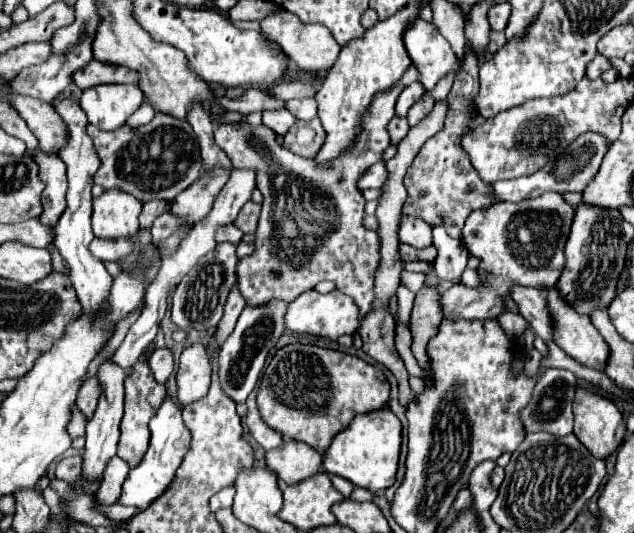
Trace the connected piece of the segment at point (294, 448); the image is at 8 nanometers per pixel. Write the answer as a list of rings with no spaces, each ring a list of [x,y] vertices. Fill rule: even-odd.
[[[284,441],[280,447],[266,451],[266,467],[278,475],[280,481],[294,485],[320,471],[322,455],[300,441]]]

